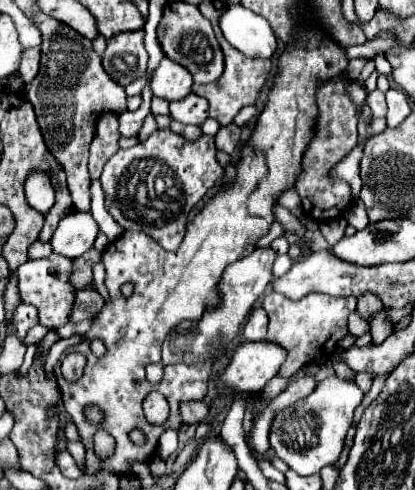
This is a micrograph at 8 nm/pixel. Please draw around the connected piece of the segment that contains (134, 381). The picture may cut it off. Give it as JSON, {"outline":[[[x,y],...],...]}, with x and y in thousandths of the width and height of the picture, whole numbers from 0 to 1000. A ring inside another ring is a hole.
{"outline":[[[720,53],[720,82],[716,90],[706,90],[687,110],[677,110],[672,118],[672,155],[663,159],[663,176],[648,192],[648,204],[634,220],[634,229],[619,241],[619,253],[610,261],[610,273],[600,282],[600,290],[586,298],[581,306],[581,322],[571,331],[571,363],[566,376],[523,392],[504,416],[470,441],[470,449],[451,461],[451,478],[441,486],[441,498],[427,506],[427,514],[407,514],[398,506],[388,506],[364,482],[345,478],[345,473],[325,473],[325,469],[301,469],[296,482],[287,482],[277,494],[267,494],[248,518],[248,539],[253,539],[253,584],[263,592],[263,620],[248,624],[248,633],[229,645],[219,673],[205,682],[205,698],[186,702],[176,714],[195,718],[210,727],[210,747],[205,747],[205,763],[181,776],[166,780],[152,771],[147,763],[147,743],[133,747],[133,771],[142,780],[147,792],[147,816],[157,837],[166,841],[171,857],[181,861],[190,886],[195,886],[195,902],[205,906],[210,931],[205,931],[205,947],[210,947],[210,967],[229,967],[239,955],[248,955],[248,947],[258,947],[263,963],[272,967],[306,967],[306,951],[325,939],[364,939],[364,931],[373,927],[373,910],[383,902],[388,882],[402,873],[398,865],[359,865],[349,857],[340,820],[345,812],[378,796],[393,808],[407,812],[407,869],[431,873],[436,869],[436,849],[431,849],[431,820],[436,816],[489,816],[489,808],[499,804],[499,776],[508,767],[508,743],[513,739],[489,739],[489,743],[412,743],[402,747],[402,771],[398,771],[398,751],[393,751],[393,771],[383,784],[364,784],[349,767],[349,747],[354,743],[373,743],[388,735],[388,698],[393,690],[407,682],[407,673],[417,669],[417,661],[431,661],[436,653],[475,653],[489,633],[499,624],[518,624],[523,620],[523,576],[533,571],[533,559],[542,551],[547,539],[595,522],[605,510],[614,510],[614,494],[648,469],[648,461],[658,457],[658,437],[653,424],[667,412],[667,400],[687,388],[701,384],[711,371],[711,359],[720,355],[720,318],[730,318],[730,302],[740,298],[740,286],[749,286],[749,253],[759,253],[759,237],[764,237],[764,212],[759,212],[759,184],[769,176],[773,163],[793,163],[798,155],[817,151],[831,143],[836,135],[836,118],[831,106],[798,86],[793,78],[783,78],[783,69],[754,53]],[[301,576],[320,576],[325,580],[325,596],[301,608],[292,604],[287,584]],[[219,694],[248,694],[248,702],[258,706],[258,722],[248,731],[234,731],[219,710],[214,698]],[[210,824],[234,824],[239,833],[248,833],[253,841],[253,857],[243,865],[219,865],[200,853],[200,829]],[[234,878],[253,878],[277,894],[277,922],[243,943],[243,935],[229,927],[224,914],[224,890],[234,886]],[[320,878],[340,878],[349,890],[345,906],[325,906],[316,902],[311,886]]]}

